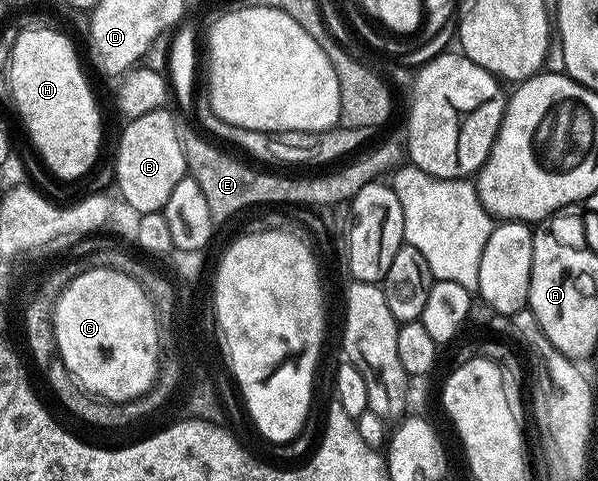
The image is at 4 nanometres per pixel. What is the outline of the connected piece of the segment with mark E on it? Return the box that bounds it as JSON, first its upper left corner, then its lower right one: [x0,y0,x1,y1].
[179,126,405,225]

